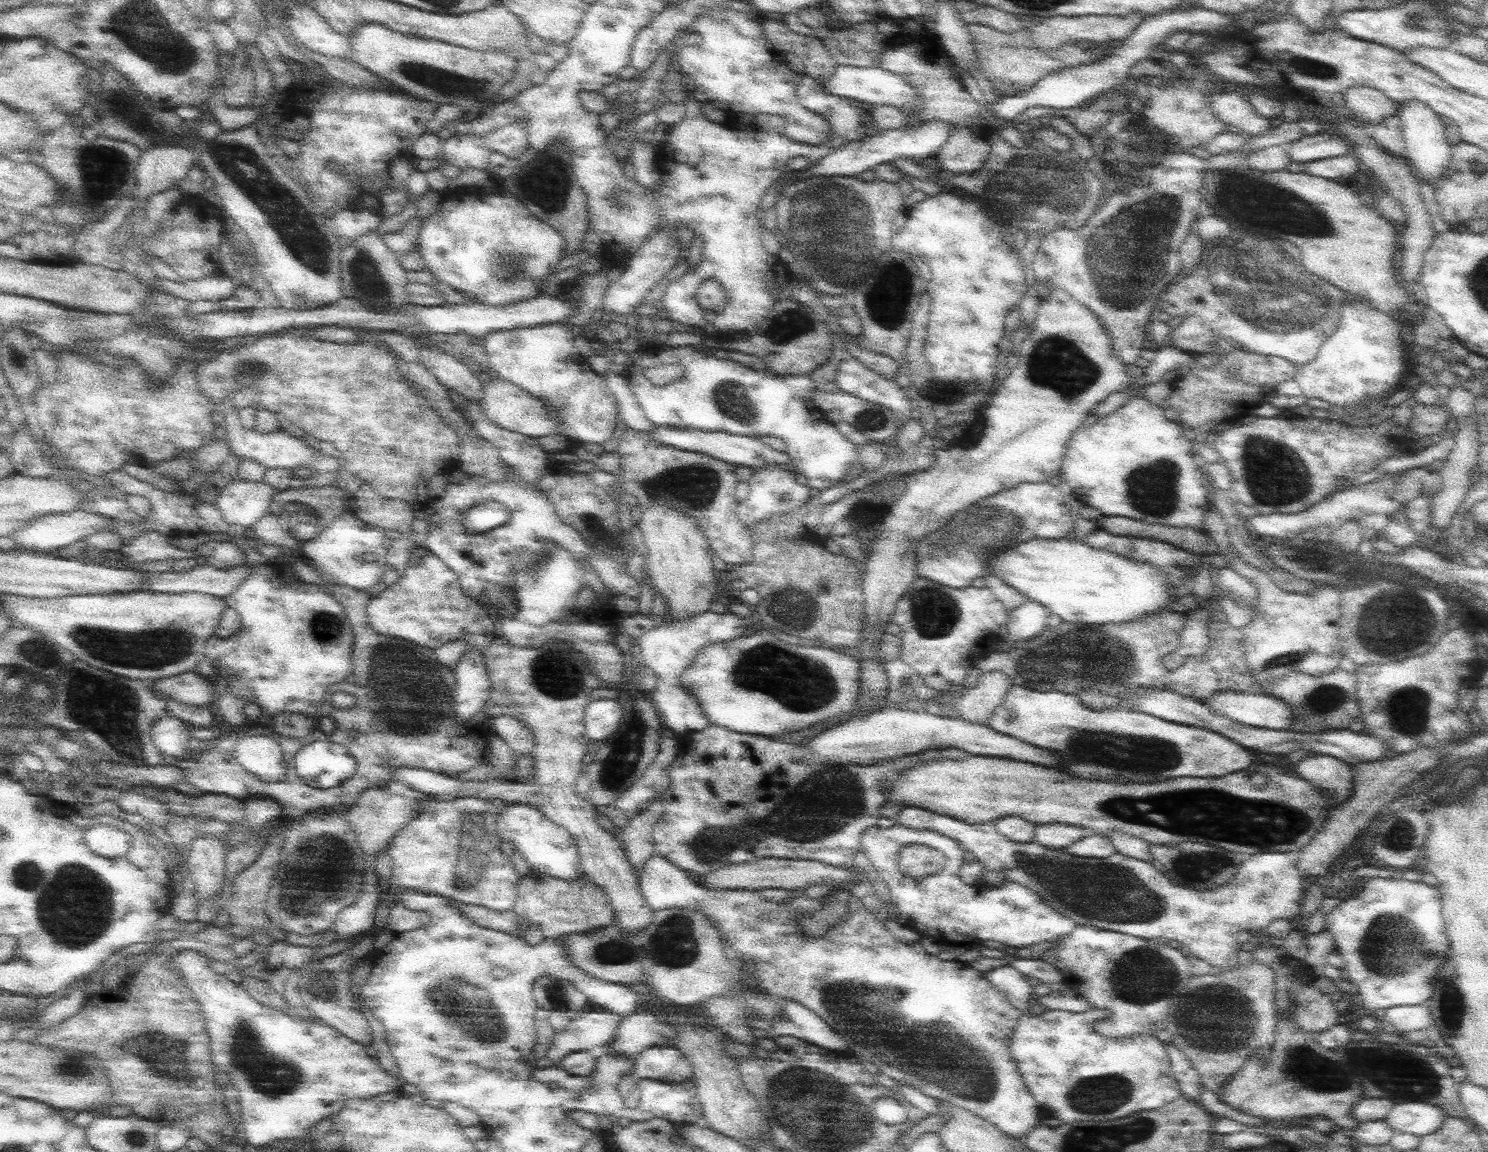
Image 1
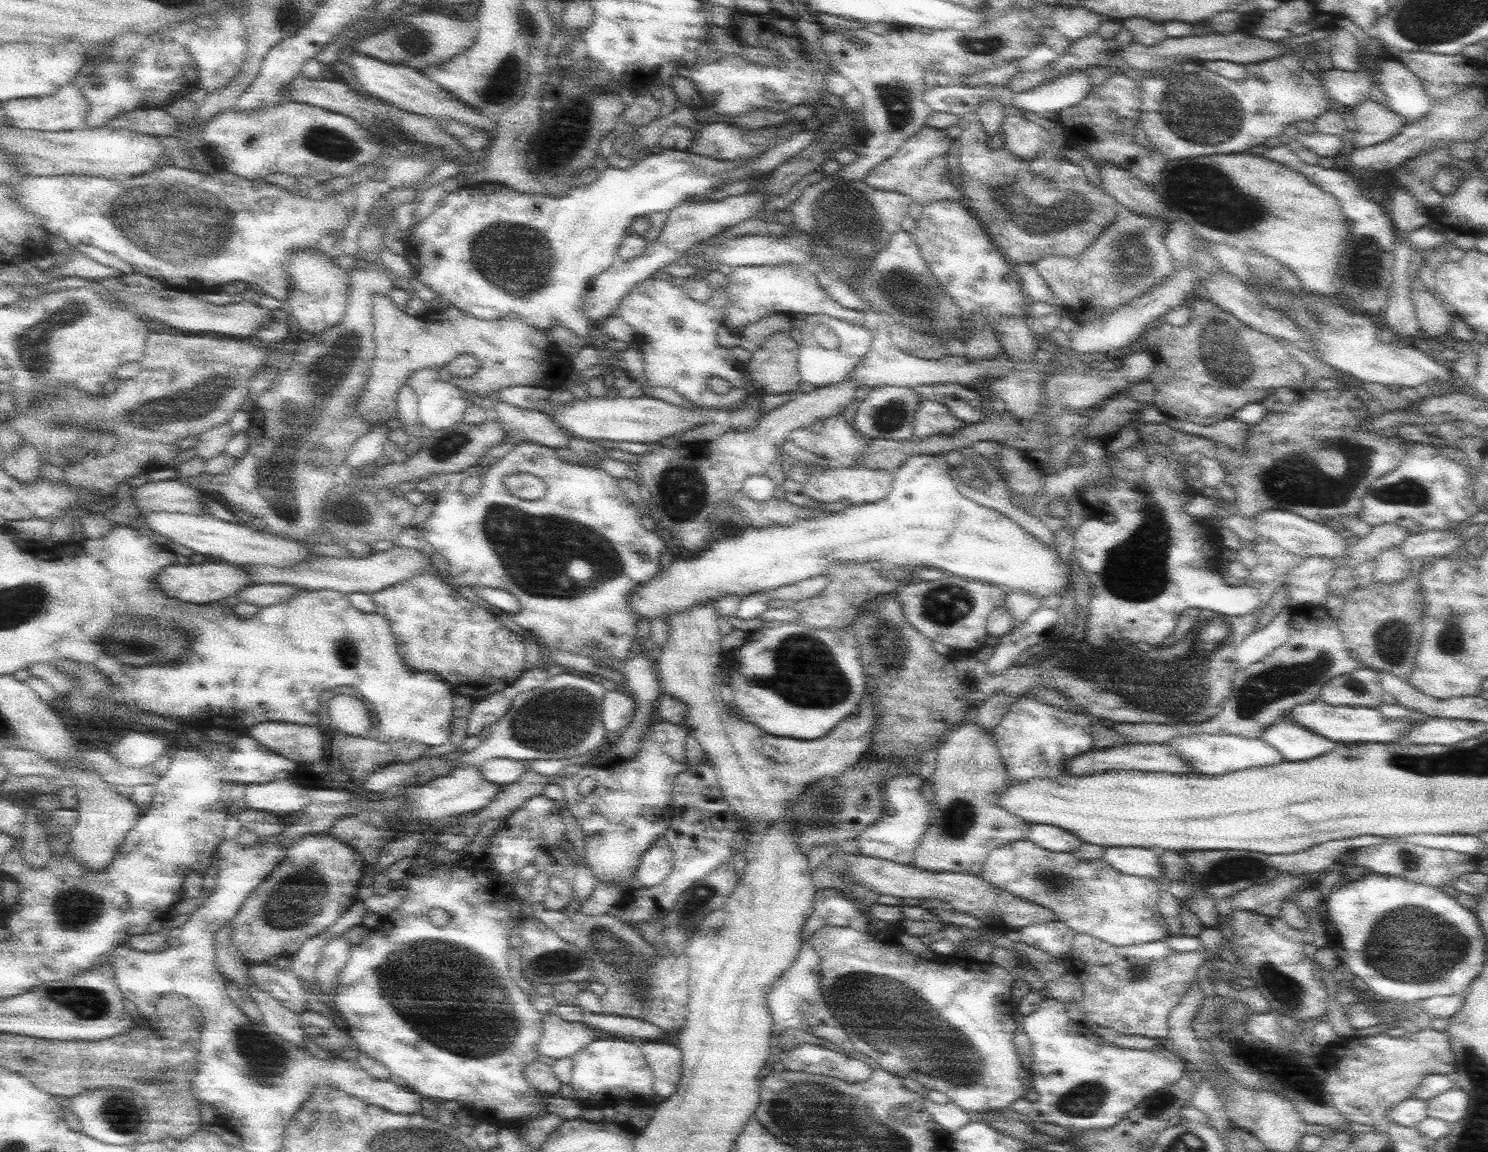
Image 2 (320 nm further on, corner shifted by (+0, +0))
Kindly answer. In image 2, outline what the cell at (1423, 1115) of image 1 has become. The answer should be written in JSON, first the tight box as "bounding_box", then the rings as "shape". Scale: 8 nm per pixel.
{"bounding_box":[1428,1086,1470,1124],"shape":[[[1453,1086],[1450,1090],[1429,1100],[1428,1116],[1458,1124],[1458,1120],[1464,1118],[1467,1113],[1469,1102],[1470,1095],[1460,1087]]]}

